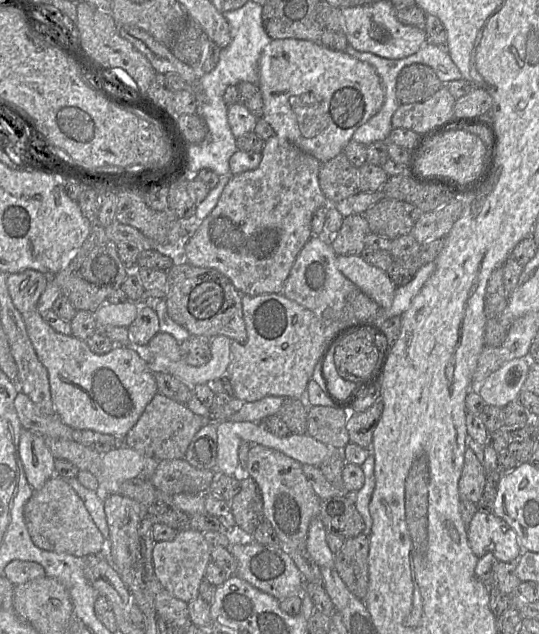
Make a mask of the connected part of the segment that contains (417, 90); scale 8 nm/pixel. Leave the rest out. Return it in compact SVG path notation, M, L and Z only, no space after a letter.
M414 63L397 76L397 100L399 105L422 102L444 85L429 65Z

